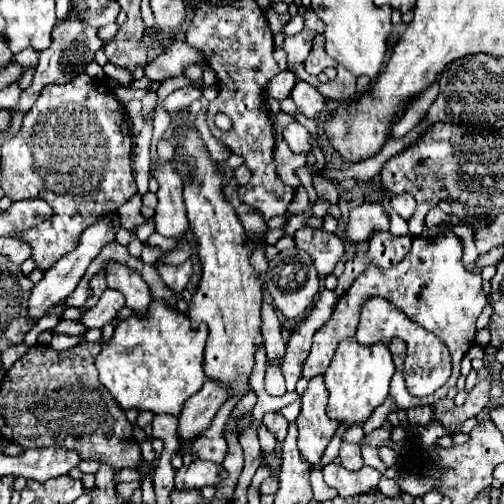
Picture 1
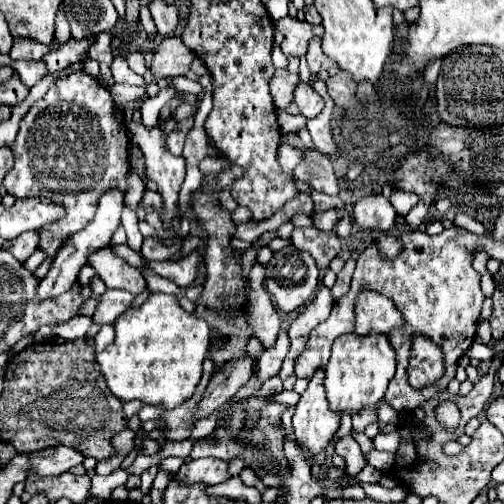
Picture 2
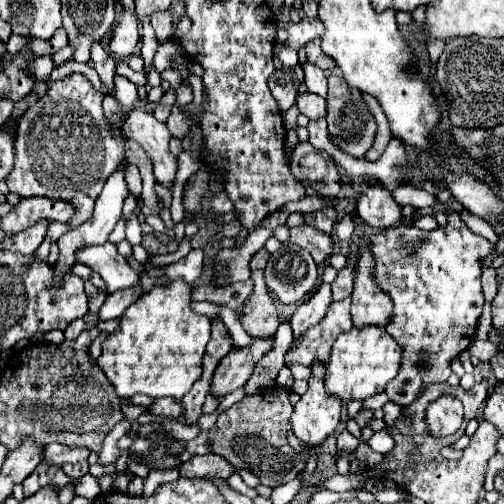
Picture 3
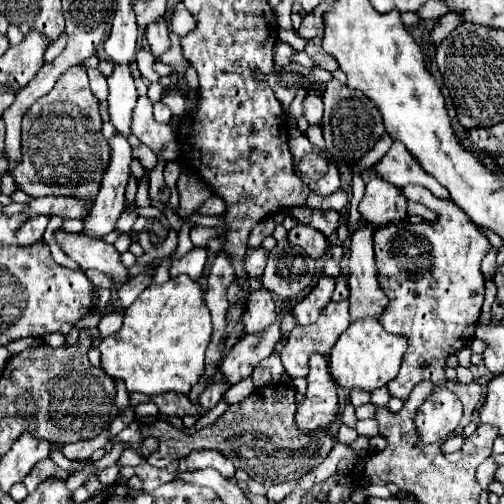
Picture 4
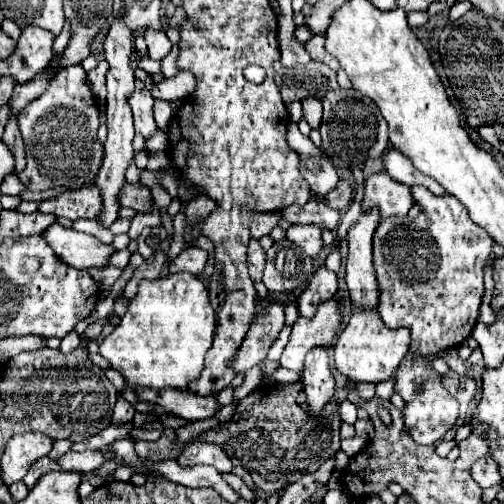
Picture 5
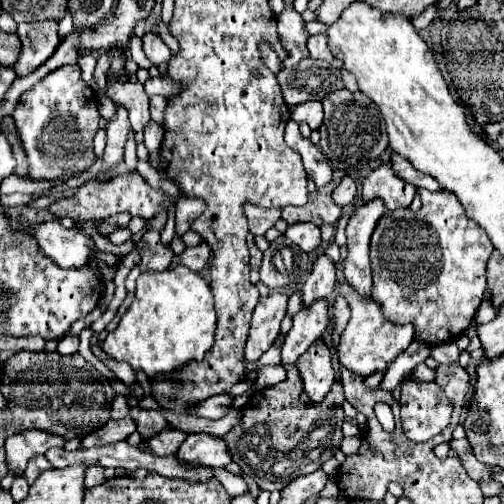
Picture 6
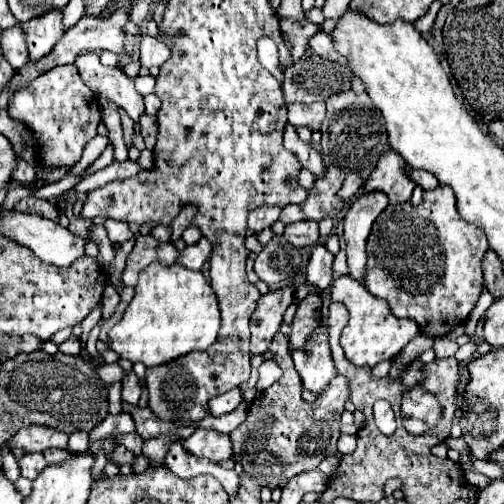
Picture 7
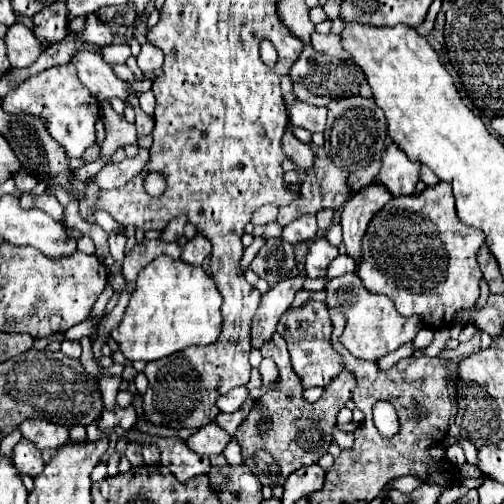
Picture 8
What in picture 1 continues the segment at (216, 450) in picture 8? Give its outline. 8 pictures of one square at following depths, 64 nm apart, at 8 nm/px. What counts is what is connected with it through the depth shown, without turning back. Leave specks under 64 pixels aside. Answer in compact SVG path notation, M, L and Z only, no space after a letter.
M194 460L190 466L182 466L176 472L176 488L180 490L200 490L204 486L216 486L220 480L224 480L228 472L222 464L206 462L206 460Z

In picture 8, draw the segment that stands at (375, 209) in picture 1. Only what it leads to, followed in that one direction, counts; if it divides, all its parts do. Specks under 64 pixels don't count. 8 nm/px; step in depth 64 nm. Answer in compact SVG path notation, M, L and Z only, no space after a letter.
M390 144L382 156L380 174L374 178L374 184L382 184L392 196L410 196L418 184L420 164L408 160L408 156L396 146Z

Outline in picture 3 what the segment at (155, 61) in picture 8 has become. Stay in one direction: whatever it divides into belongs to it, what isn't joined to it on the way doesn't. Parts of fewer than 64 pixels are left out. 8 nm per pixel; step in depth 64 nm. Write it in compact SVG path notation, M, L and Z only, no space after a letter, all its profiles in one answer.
M168 10L164 12L154 12L152 16L152 26L156 30L156 36L158 36L158 42L162 44L164 40L168 40L174 32L174 20L172 20L172 14Z

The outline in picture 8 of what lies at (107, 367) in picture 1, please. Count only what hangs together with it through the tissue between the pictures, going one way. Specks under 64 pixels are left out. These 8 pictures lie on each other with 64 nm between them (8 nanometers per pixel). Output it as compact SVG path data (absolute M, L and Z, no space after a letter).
M162 254L138 274L136 290L132 292L122 322L110 336L130 362L154 362L194 344L214 344L222 326L220 306L222 296L202 266L190 266Z

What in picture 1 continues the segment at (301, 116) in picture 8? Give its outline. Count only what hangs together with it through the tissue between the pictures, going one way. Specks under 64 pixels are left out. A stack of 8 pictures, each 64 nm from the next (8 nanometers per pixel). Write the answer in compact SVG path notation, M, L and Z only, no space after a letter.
M298 80L290 92L290 98L294 100L298 112L306 118L316 118L324 110L324 96L318 92L316 86L308 82Z

